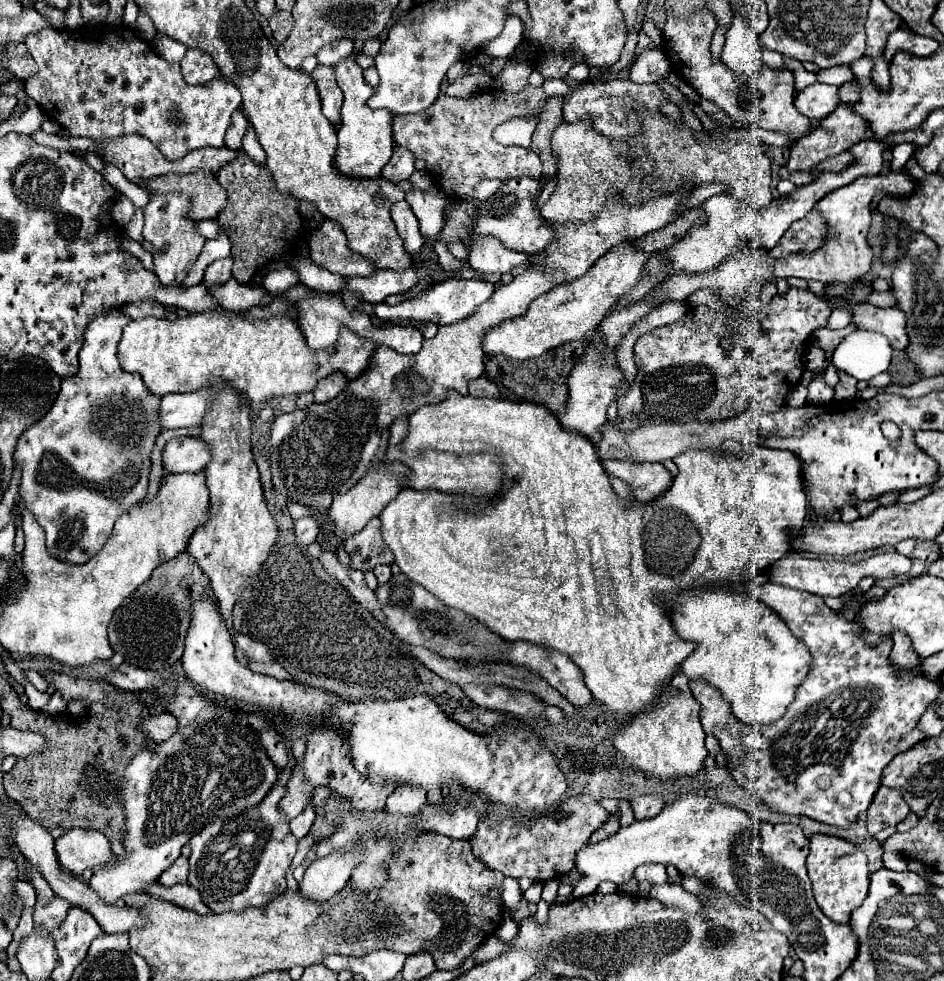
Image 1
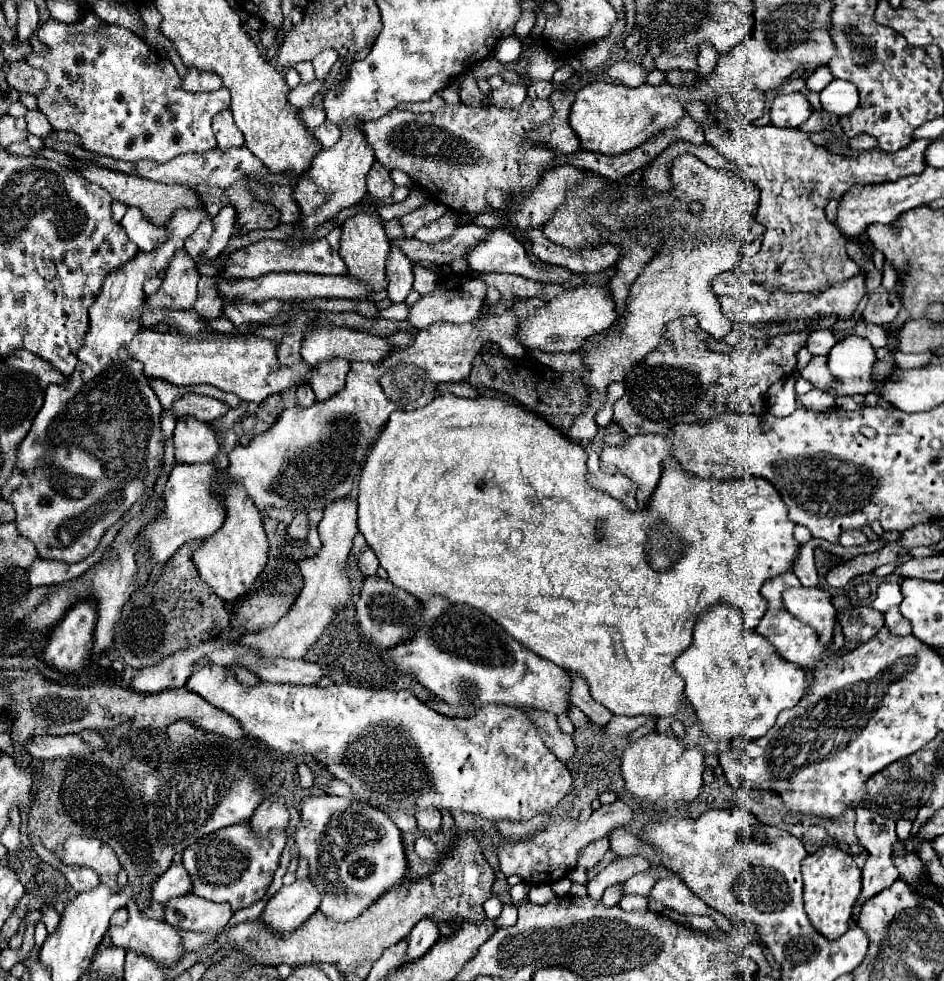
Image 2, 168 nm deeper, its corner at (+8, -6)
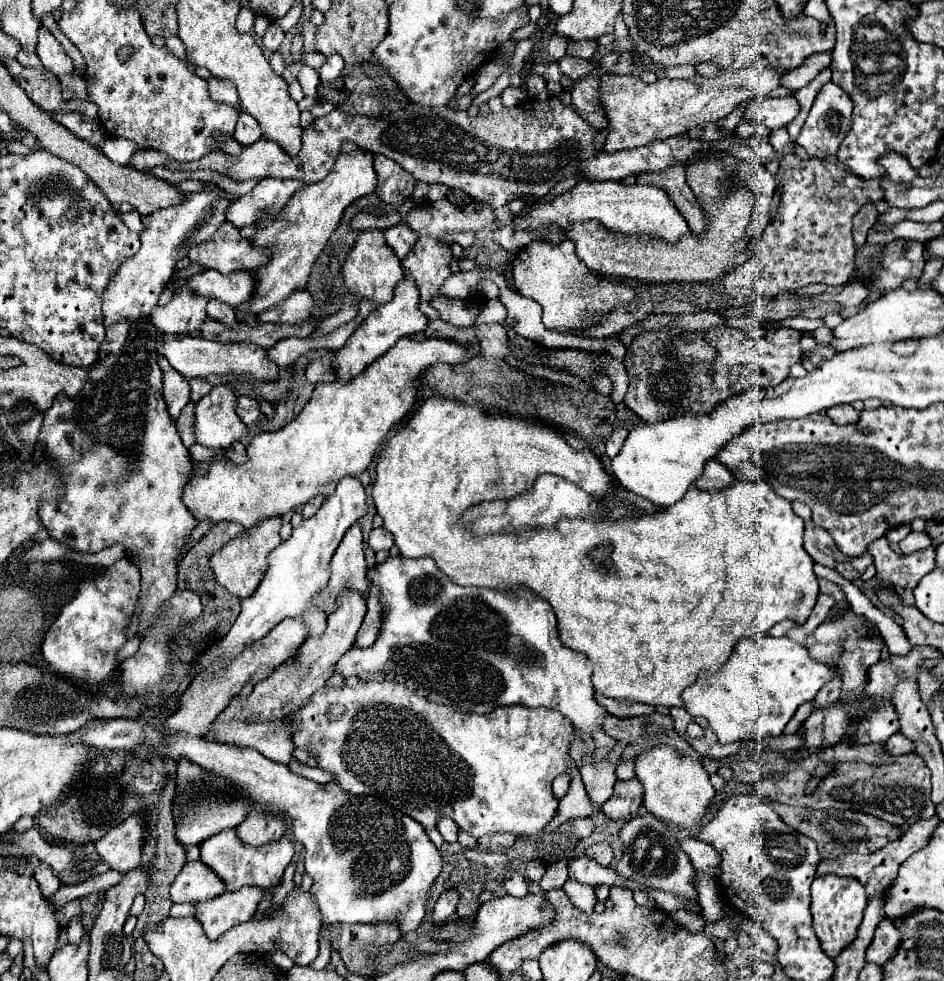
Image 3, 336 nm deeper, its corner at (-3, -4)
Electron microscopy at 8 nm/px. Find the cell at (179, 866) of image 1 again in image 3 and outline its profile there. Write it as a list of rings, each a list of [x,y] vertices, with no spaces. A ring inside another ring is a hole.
[[[201,860],[187,862],[171,884],[171,902],[203,902],[223,894],[223,882]]]

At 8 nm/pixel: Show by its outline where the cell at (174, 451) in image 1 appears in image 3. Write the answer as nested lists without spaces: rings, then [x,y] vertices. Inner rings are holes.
[[[219,384],[195,404],[195,440],[201,446],[207,446],[211,450],[227,450],[235,440],[241,438],[241,434],[247,432],[247,428],[235,414],[235,400],[237,394],[233,394],[225,384]]]

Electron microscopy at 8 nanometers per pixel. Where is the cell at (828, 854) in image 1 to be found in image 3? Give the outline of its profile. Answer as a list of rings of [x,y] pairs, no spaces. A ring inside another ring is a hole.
[[[825,874],[817,876],[811,884],[811,914],[813,914],[813,928],[817,938],[821,940],[823,950],[835,958],[843,946],[847,946],[855,936],[857,928],[863,920],[863,910],[867,906],[867,894],[863,884],[851,876],[835,876]]]

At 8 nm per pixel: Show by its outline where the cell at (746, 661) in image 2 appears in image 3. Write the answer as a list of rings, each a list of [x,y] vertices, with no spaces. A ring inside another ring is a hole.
[[[759,636],[741,642],[717,672],[699,676],[703,686],[687,692],[693,698],[687,710],[691,716],[707,718],[721,744],[743,738],[781,736],[799,704],[813,700],[831,678],[833,670],[823,662],[811,660],[803,644],[787,636]]]

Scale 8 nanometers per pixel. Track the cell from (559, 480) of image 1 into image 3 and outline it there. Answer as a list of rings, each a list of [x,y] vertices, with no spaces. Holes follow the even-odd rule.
[[[435,396],[427,398],[421,408],[411,416],[411,420],[387,440],[379,462],[375,466],[375,484],[371,490],[373,502],[377,506],[377,514],[383,518],[383,528],[393,534],[395,546],[399,548],[401,556],[405,558],[433,558],[439,570],[447,574],[449,580],[453,580],[459,586],[479,586],[479,588],[491,588],[491,590],[515,590],[515,588],[527,588],[535,596],[547,600],[553,606],[553,612],[557,616],[557,632],[559,640],[563,646],[583,652],[595,666],[593,670],[593,686],[599,694],[615,698],[615,700],[625,700],[625,702],[639,702],[639,704],[651,704],[651,706],[667,706],[667,708],[683,708],[681,694],[685,688],[695,684],[699,672],[713,672],[719,670],[731,656],[735,644],[741,638],[753,638],[753,636],[763,636],[767,634],[777,622],[791,618],[799,624],[803,624],[819,596],[819,586],[817,586],[817,576],[811,568],[811,556],[803,548],[803,520],[793,512],[791,502],[783,500],[781,496],[775,494],[775,490],[767,482],[743,482],[737,480],[731,486],[715,492],[699,490],[695,484],[687,490],[685,498],[669,508],[660,508],[659,512],[648,513],[641,511],[643,516],[637,520],[591,520],[591,518],[563,518],[551,528],[521,528],[505,534],[491,534],[491,536],[473,536],[471,528],[461,522],[463,514],[467,508],[477,506],[481,502],[491,502],[491,500],[511,500],[527,490],[533,488],[535,480],[541,474],[555,474],[565,480],[571,480],[575,484],[581,484],[585,492],[589,492],[593,498],[603,498],[613,492],[613,480],[605,472],[603,464],[591,450],[575,450],[571,448],[563,434],[557,432],[555,428],[541,424],[541,422],[527,422],[523,418],[513,418],[513,416],[503,416],[503,414],[489,414],[487,410],[479,406],[469,406],[463,402],[457,402],[453,398],[445,396]]]

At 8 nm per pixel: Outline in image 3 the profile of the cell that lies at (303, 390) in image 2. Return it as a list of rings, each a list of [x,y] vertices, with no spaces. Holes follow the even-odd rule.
[[[327,354],[323,360],[313,360],[307,366],[305,376],[311,384],[321,384],[321,382],[333,382],[335,380],[333,368],[331,368],[331,358],[333,358],[333,354]]]

